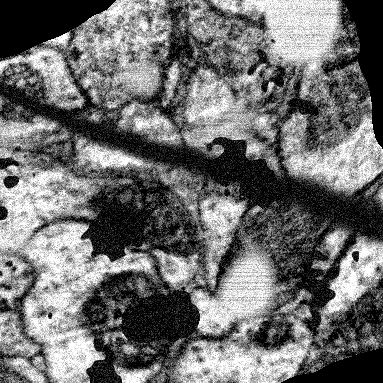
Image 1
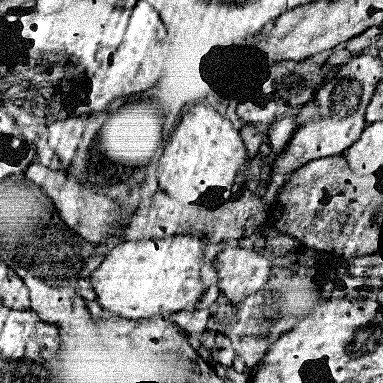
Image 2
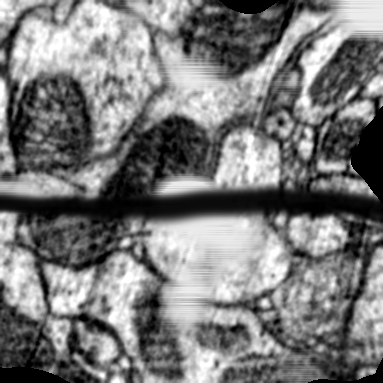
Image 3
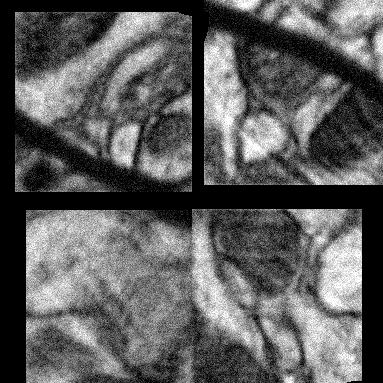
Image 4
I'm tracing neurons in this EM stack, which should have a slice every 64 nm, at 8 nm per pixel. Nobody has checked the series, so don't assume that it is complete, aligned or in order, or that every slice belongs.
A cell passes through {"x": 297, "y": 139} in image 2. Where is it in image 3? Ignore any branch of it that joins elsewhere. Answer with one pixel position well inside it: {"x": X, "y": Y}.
{"x": 345, "y": 143}

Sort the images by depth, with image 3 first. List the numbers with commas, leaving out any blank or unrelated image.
3, 4, 1, 2

